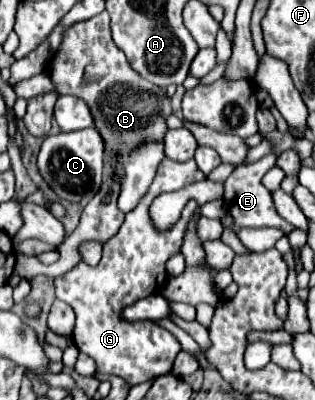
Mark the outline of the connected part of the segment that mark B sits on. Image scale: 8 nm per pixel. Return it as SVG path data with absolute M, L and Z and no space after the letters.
M91 17L63 31L63 41L51 57L49 77L61 95L83 99L93 115L93 125L103 137L107 159L127 159L131 151L153 141L161 143L167 133L167 117L173 115L171 99L165 89L137 75L123 51L113 43L109 17Z

